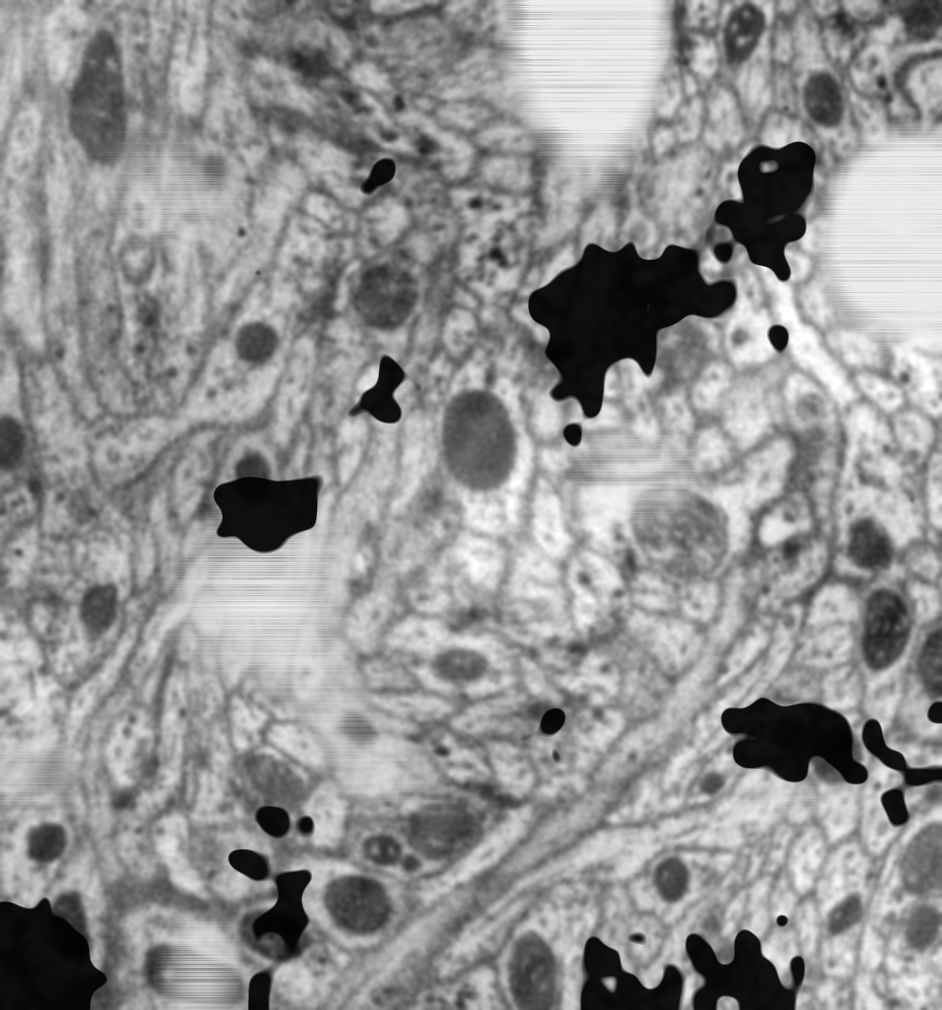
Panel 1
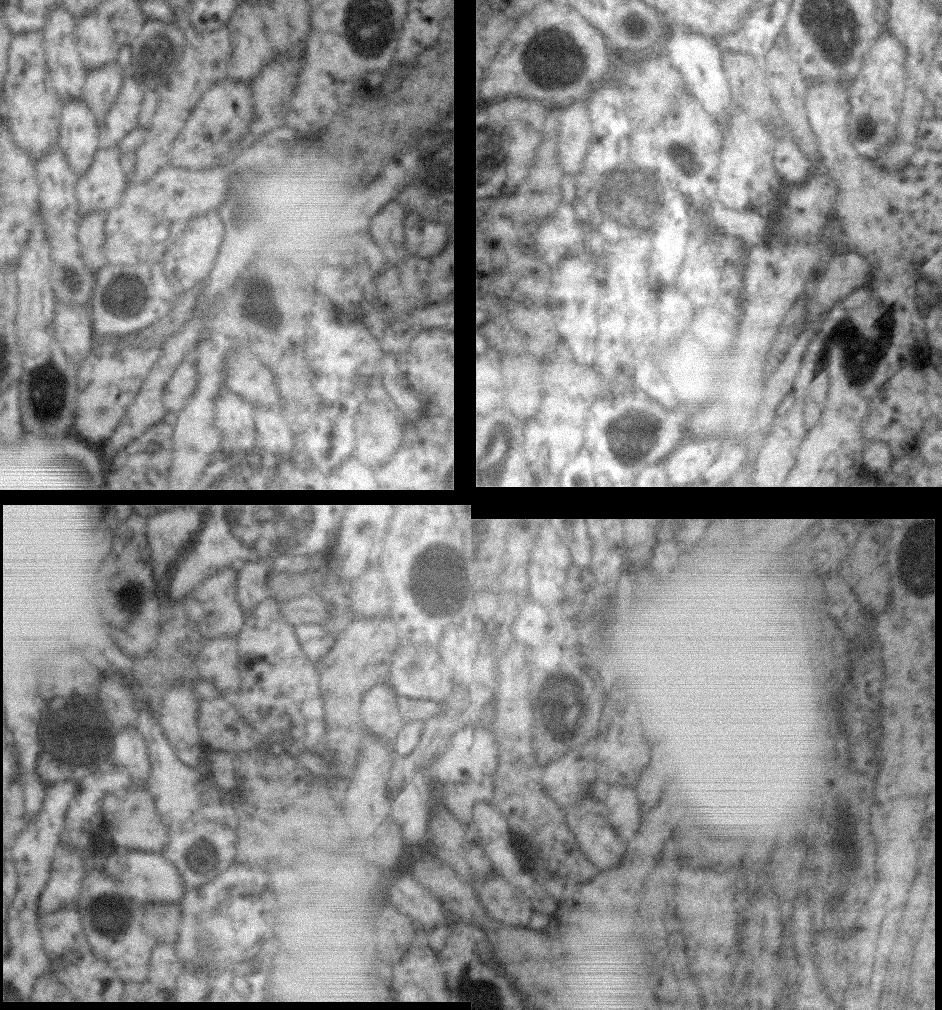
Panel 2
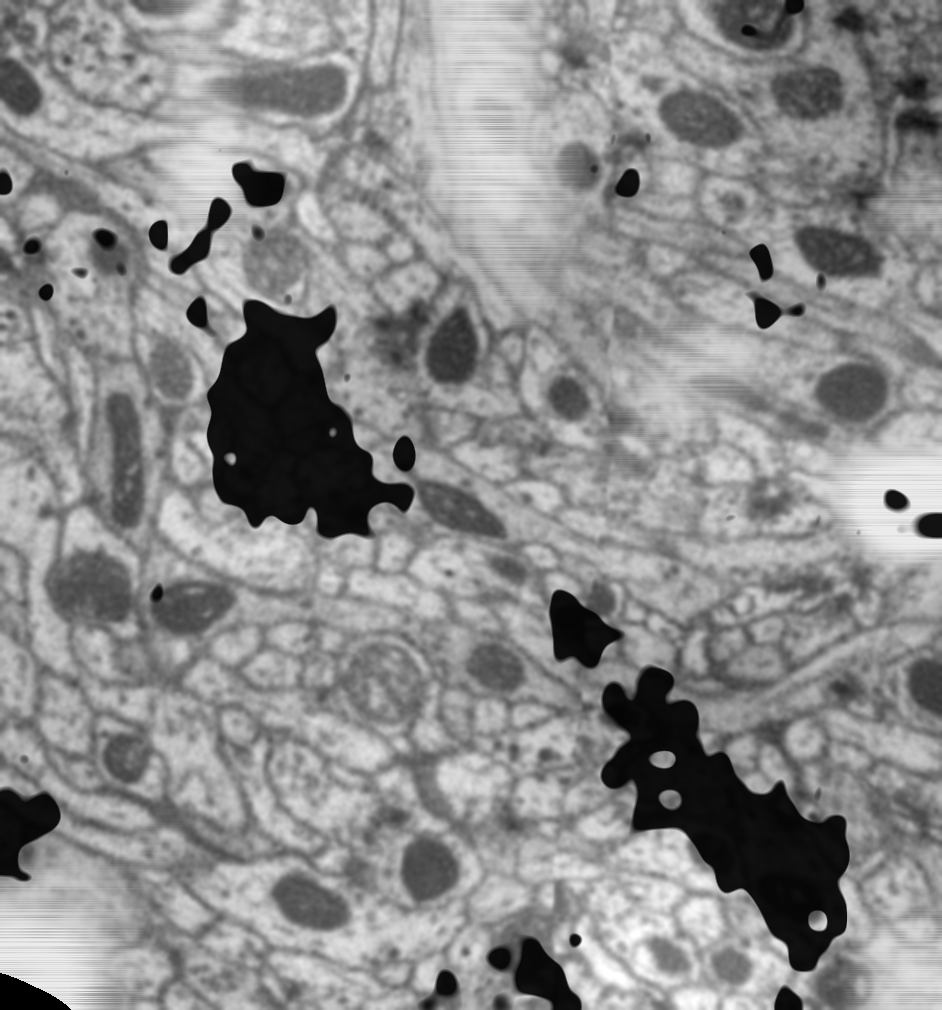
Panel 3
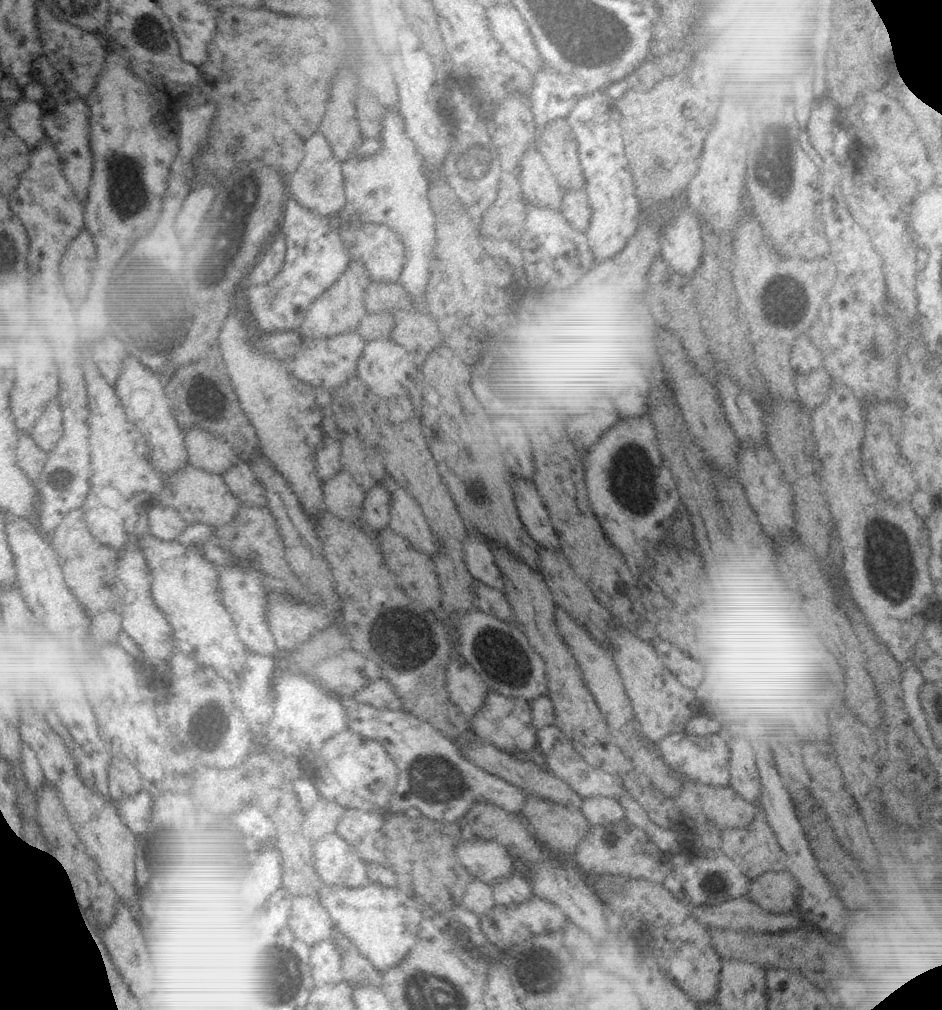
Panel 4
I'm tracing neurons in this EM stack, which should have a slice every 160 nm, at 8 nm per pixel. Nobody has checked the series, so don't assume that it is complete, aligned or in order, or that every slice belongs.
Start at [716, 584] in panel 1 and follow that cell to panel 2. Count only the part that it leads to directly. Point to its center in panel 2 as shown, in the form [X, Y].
[233, 417]

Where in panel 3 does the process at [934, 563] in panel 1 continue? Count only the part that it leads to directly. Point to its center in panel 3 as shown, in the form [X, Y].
[230, 942]

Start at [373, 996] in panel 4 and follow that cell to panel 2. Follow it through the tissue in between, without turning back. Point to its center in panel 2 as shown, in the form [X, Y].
[163, 967]

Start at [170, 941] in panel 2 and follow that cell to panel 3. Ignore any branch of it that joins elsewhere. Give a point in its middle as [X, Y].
[744, 918]

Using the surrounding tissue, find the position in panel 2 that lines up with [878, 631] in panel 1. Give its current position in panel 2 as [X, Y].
[55, 409]

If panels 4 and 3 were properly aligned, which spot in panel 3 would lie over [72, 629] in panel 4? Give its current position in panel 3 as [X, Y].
[263, 905]

